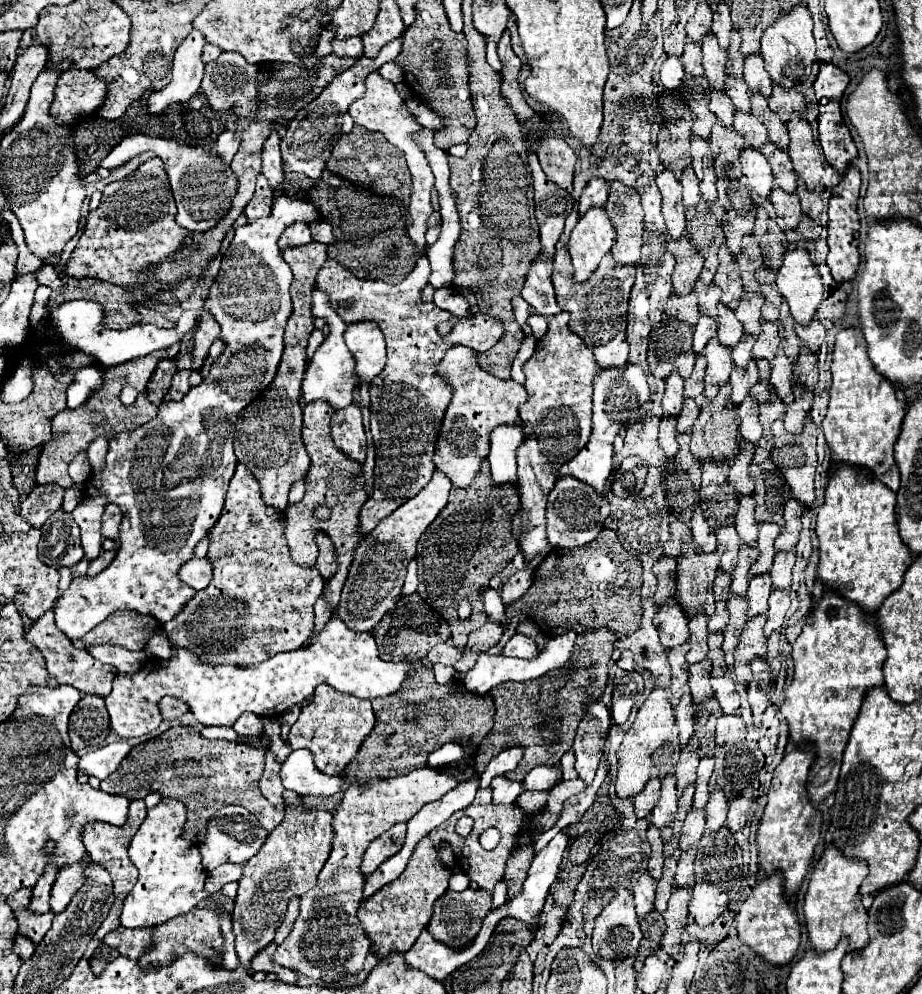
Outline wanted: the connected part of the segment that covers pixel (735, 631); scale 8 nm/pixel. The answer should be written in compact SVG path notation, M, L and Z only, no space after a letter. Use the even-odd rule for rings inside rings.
M729 593L729 601L727 601L727 607L729 607L729 623L723 631L723 651L729 653L729 651L735 651L737 643L739 643L739 635L743 631L743 625L747 621L747 597L739 597L739 595L733 595Z

